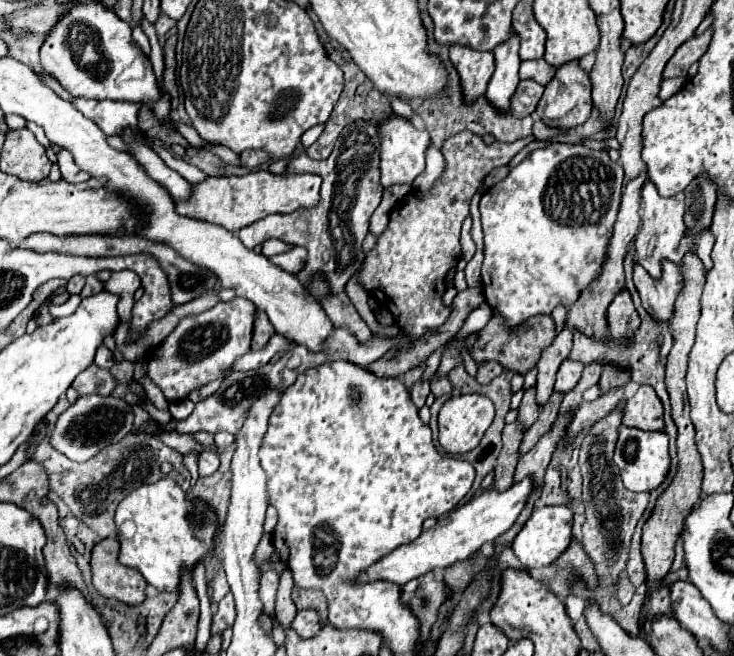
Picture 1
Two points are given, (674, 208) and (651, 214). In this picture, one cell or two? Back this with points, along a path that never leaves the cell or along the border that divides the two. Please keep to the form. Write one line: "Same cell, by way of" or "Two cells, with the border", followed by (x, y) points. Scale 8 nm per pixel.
Same cell, by way of (668, 215), (660, 209), (652, 205)

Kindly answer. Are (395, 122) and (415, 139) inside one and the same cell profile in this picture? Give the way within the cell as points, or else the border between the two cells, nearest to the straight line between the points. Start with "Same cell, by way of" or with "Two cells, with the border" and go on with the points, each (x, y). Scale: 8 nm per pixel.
Same cell, by way of (407, 131)

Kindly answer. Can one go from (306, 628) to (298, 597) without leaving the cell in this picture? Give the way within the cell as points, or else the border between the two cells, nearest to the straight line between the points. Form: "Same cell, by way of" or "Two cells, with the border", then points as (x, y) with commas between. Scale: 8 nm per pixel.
Two cells, with the border (297, 611), (308, 609), (313, 609), (317, 611), (317, 613), (319, 614), (319, 618), (321, 619), (321, 624), (323, 624), (323, 626)

